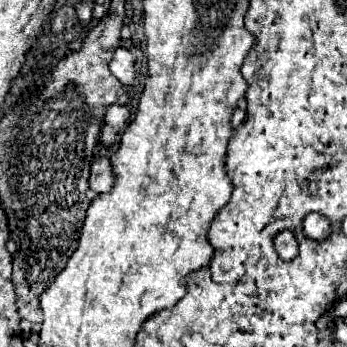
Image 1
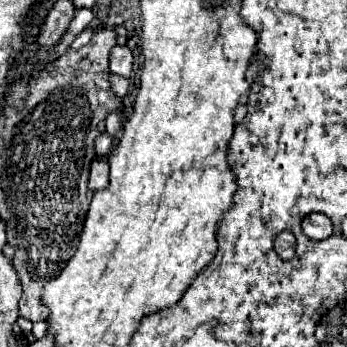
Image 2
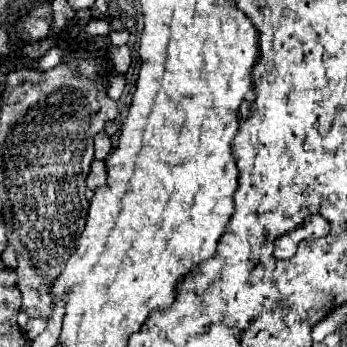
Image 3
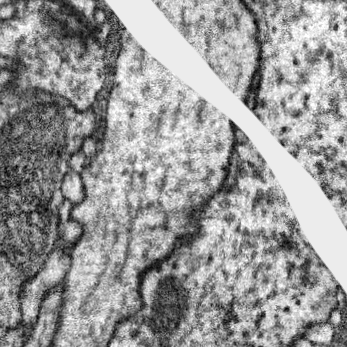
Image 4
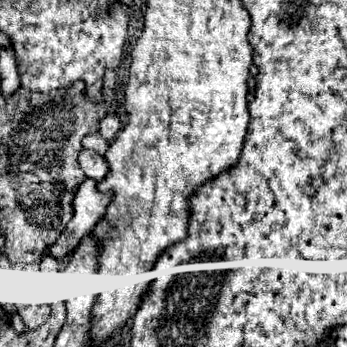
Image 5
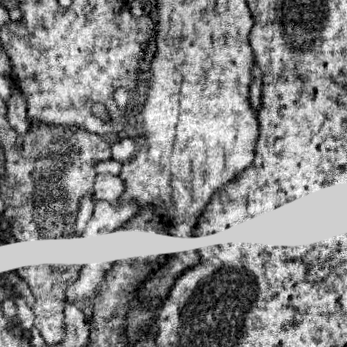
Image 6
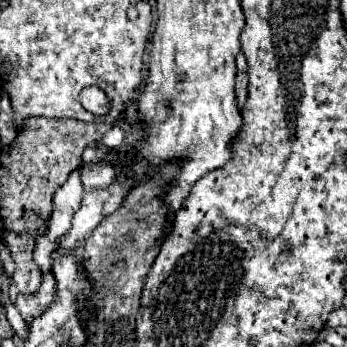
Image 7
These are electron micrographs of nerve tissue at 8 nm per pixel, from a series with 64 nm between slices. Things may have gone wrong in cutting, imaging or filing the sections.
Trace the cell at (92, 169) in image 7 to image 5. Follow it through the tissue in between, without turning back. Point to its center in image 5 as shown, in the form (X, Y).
(95, 166)

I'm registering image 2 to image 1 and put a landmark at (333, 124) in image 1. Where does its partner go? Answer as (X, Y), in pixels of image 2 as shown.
(333, 124)

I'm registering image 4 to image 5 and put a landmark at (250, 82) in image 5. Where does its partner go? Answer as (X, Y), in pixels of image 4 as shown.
(248, 87)

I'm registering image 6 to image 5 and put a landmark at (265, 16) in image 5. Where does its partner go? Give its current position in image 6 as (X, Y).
(272, 21)

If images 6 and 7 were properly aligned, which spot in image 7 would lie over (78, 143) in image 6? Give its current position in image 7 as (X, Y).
(66, 129)

